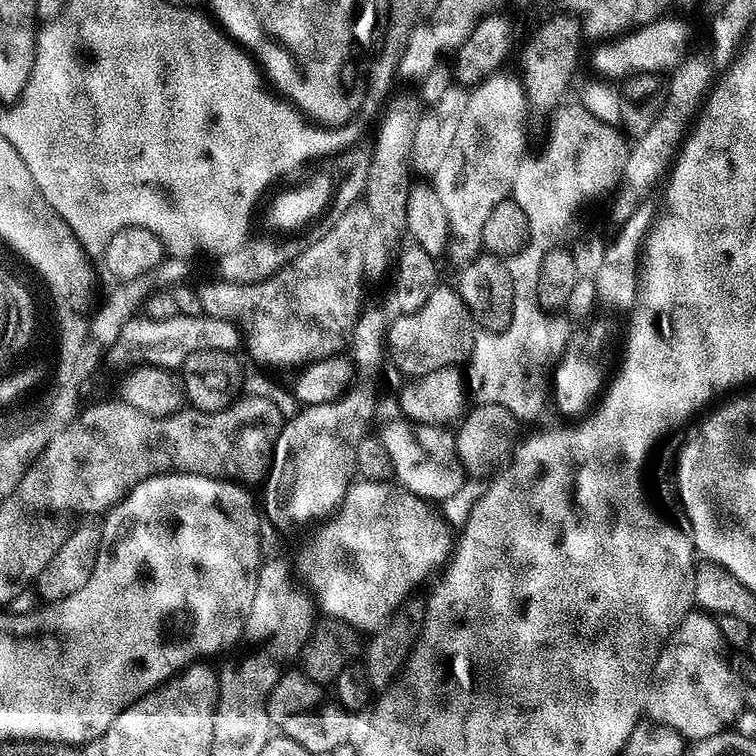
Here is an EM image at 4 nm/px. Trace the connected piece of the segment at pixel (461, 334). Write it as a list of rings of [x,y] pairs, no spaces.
[[[436,287],[434,294],[430,294],[430,298],[426,300],[426,306],[422,306],[417,312],[397,315],[397,320],[395,317],[388,325],[386,352],[390,357],[390,364],[392,360],[393,366],[398,371],[405,372],[408,378],[419,378],[431,372],[438,372],[443,368],[455,368],[463,365],[472,354],[476,332],[474,331],[470,310],[466,306],[466,302],[462,302],[459,291],[455,287],[444,287]]]

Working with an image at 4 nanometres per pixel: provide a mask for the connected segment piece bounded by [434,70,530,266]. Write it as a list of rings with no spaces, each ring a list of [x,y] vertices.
[[[501,70],[487,76],[471,89],[468,105],[460,112],[456,147],[451,157],[441,163],[439,172],[434,177],[434,187],[442,206],[446,206],[446,218],[452,231],[450,237],[450,256],[460,266],[465,266],[481,255],[484,247],[482,230],[486,226],[486,218],[490,218],[490,210],[503,200],[509,199],[521,164],[528,151],[528,94],[524,91],[524,81],[519,75],[511,76],[508,70]]]

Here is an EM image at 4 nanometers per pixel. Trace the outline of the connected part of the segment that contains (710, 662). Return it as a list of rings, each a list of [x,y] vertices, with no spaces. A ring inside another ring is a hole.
[[[711,615],[700,616],[698,624],[680,624],[664,645],[645,708],[649,721],[673,729],[690,742],[708,740],[729,729],[746,708],[739,677],[724,656],[726,642],[721,627],[712,624]]]

